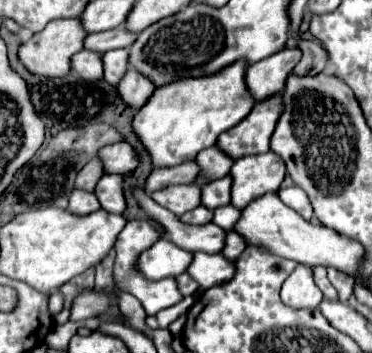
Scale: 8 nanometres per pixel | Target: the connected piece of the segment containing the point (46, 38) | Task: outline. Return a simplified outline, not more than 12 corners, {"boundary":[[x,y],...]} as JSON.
{"boundary":[[53,20],[19,46],[37,76],[69,74],[87,32],[79,20]]}

